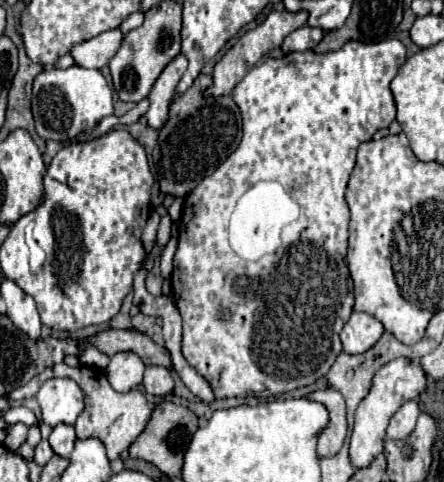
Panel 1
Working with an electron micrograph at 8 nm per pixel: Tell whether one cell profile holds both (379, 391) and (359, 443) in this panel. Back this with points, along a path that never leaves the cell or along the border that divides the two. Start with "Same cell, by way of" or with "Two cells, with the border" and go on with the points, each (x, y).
Same cell, by way of (366, 417)

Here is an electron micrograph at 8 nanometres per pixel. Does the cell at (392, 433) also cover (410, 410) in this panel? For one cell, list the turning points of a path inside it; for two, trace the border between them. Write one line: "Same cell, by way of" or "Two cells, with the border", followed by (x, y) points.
Same cell, by way of (405, 424)

